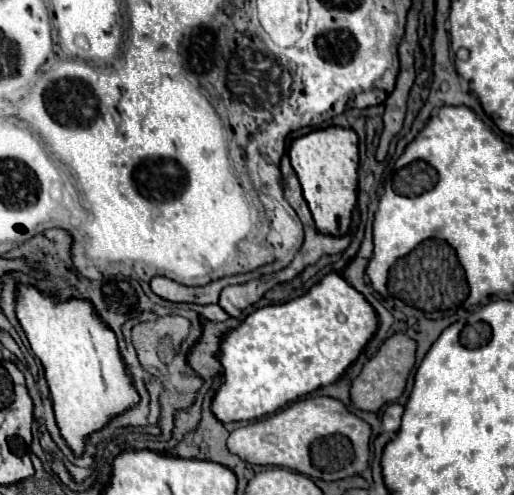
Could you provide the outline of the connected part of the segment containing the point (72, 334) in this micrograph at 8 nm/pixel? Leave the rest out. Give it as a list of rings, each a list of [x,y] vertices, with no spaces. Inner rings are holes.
[[[20,287],[16,317],[46,371],[60,433],[70,449],[76,455],[82,455],[84,437],[88,437],[88,433],[100,429],[108,417],[120,415],[138,403],[138,393],[126,375],[116,337],[96,321],[96,313],[92,313],[88,301],[68,301],[58,305],[34,287]]]

